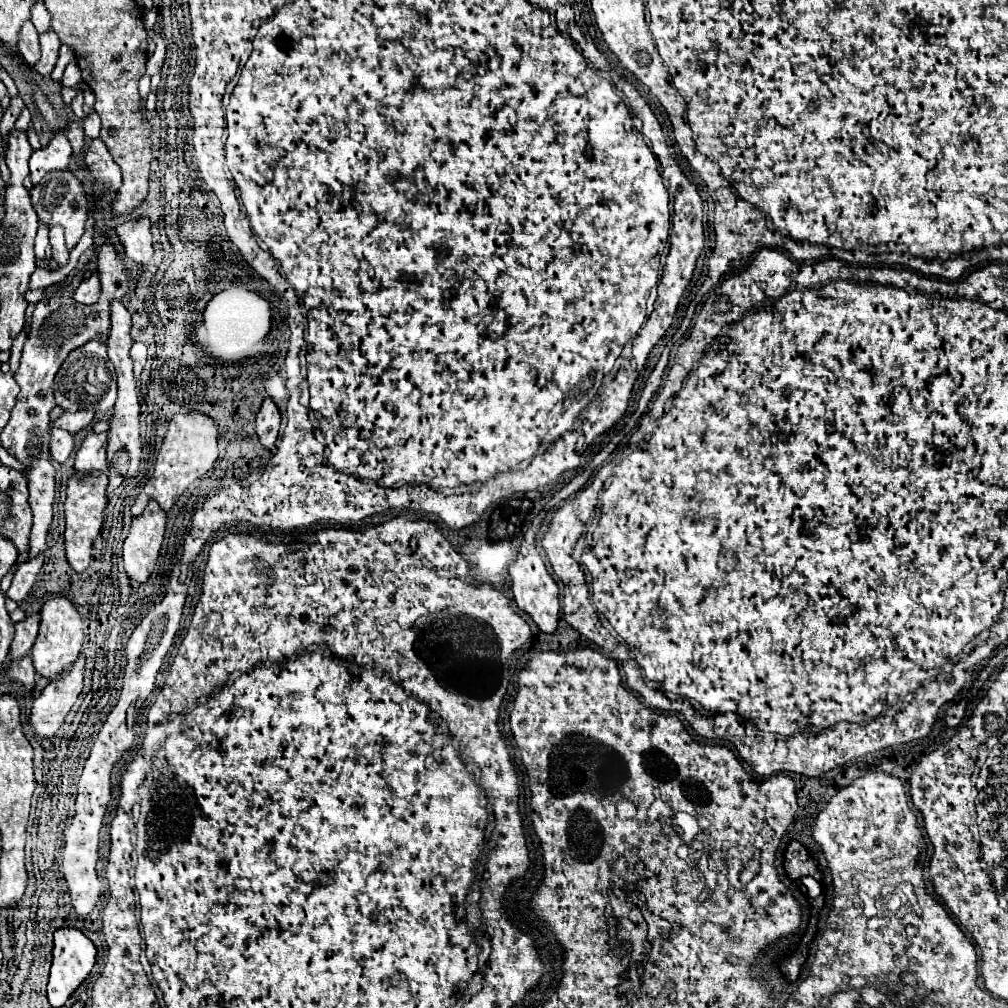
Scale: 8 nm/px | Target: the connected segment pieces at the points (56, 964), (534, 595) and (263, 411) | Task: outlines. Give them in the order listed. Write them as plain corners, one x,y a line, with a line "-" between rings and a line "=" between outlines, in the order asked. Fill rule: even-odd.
61,927
61,929
55,931
55,947
52,950
51,975
49,975
49,983
47,983
47,997
49,997
51,1007
65,1005
65,1001
69,999
69,995
91,973
91,969
95,965
95,955
97,955
97,949
95,949
93,941
87,935
83,935
79,929
75,929
75,927
=
531,535
525,537
517,559
509,567
511,589
513,589
513,597
519,605
519,609
529,613
531,619
537,623
537,627
543,633
553,633
557,627
557,621
559,621
559,617
557,617
559,615
559,587
557,587
555,579
549,575
537,547
533,547
533,545
535,545
535,537
531,537
-
529,543
531,543
531,547
529,547
=
265,399
257,413
257,421
255,421
255,431
257,431
257,437
263,447
267,447
267,449
273,447
277,433
279,433
279,423
281,423
279,409
275,407
275,403
271,399

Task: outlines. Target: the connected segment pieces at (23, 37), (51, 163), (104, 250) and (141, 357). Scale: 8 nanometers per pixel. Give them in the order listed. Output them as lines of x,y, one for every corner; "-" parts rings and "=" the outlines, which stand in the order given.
27,21
23,27
21,27
21,35
19,35
19,53
23,57
23,61
33,67
35,61
41,57
39,53
39,33
37,29
33,27
31,21
=
57,133
47,147
33,151
29,159
33,185
37,185
45,173
53,169
65,169
69,165
69,157
71,157
71,145
63,133
=
105,243
97,255
97,272
101,282
101,295
95,305
81,305
67,295
53,295
35,305
31,331
21,351
19,367
15,371
15,381
21,391
17,403
11,411
11,419
1,433
1,445
11,451
11,455
25,467
29,483
29,505
33,509
33,529
31,529
31,547
29,559
47,549
47,533
53,521
53,501
55,501
55,465
49,455
51,425
49,413
55,409
53,397
53,379
69,355
71,349
87,343
89,339
105,341
109,333
109,301
123,299
127,291
127,275
121,261
115,255
111,243
=
135,341
133,347
131,347
131,359
133,359
133,365
135,365
135,377
139,377
143,367
145,367
145,361
147,361
147,347
143,343

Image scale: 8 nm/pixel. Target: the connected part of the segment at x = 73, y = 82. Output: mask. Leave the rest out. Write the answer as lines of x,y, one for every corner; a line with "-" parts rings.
71,61
63,73
63,79
61,79
61,85
63,87
71,87
71,89
77,89
81,85
81,73
79,73
79,65
75,61

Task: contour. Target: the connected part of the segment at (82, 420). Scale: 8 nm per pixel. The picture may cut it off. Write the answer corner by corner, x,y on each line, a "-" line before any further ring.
77,411
77,413
63,413
53,425
75,435
81,429
89,427
91,423
93,423
93,413
91,411

